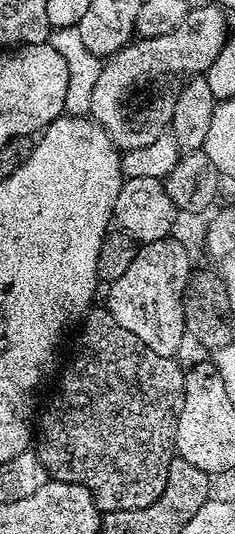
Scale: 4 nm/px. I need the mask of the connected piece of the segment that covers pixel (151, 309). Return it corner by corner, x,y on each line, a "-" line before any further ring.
175,237
142,244
136,250
133,265
129,265
121,277
110,280
106,310
122,327
129,329
133,337
141,337
153,353
178,356
179,346
187,335
183,295
192,274
191,259

